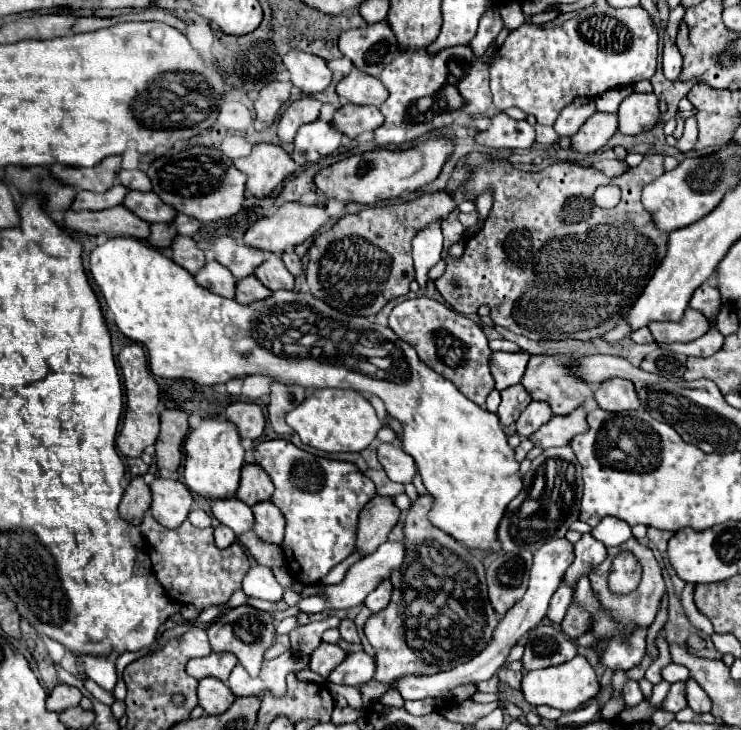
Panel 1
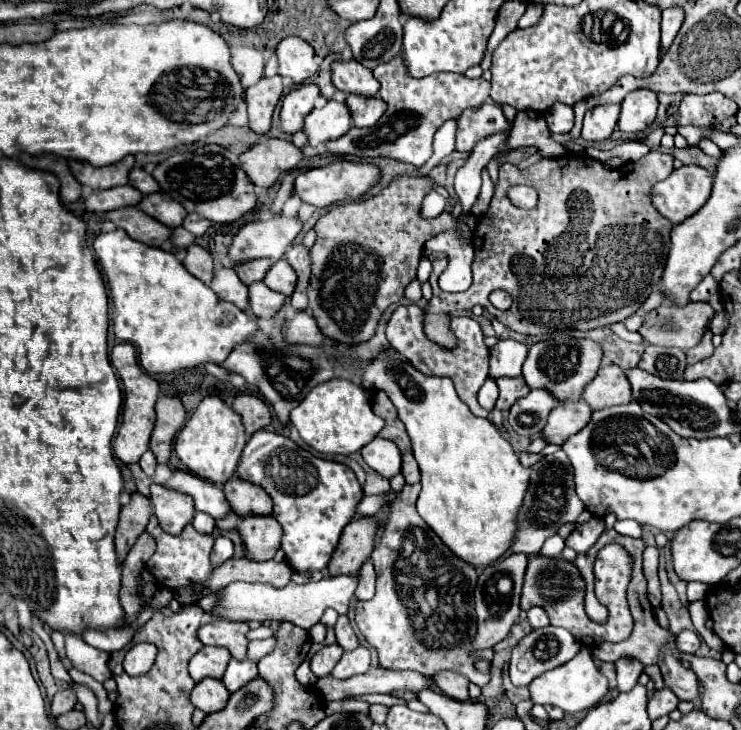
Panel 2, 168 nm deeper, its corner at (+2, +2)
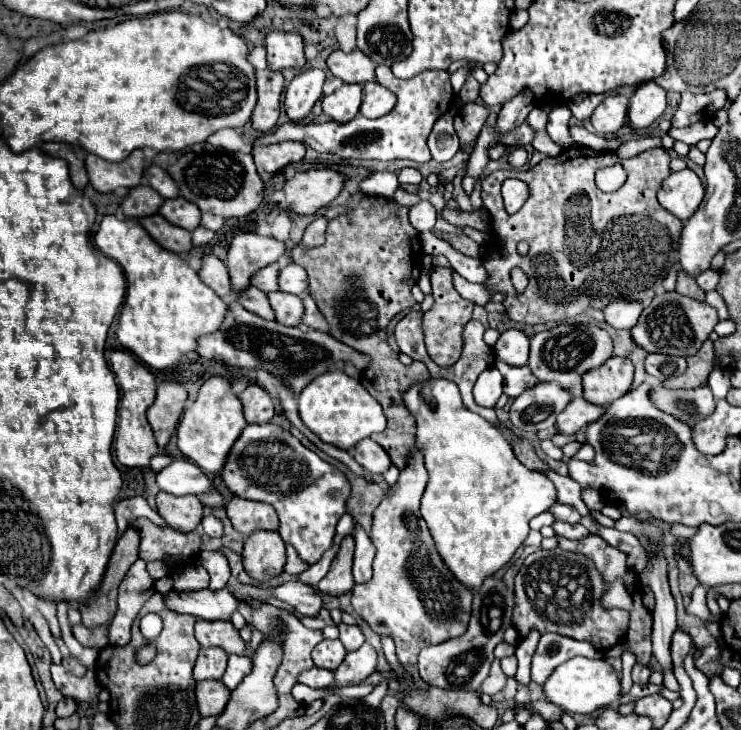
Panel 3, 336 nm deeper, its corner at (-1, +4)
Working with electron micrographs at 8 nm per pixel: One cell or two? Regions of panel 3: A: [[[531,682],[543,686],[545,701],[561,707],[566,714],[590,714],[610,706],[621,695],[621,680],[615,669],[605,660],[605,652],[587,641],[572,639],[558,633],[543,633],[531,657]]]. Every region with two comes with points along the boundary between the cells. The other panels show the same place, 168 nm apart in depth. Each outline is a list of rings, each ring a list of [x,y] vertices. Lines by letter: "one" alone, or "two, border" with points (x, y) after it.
A: two, border (604, 658), (580, 655), (569, 658), (545, 679), (543, 685)

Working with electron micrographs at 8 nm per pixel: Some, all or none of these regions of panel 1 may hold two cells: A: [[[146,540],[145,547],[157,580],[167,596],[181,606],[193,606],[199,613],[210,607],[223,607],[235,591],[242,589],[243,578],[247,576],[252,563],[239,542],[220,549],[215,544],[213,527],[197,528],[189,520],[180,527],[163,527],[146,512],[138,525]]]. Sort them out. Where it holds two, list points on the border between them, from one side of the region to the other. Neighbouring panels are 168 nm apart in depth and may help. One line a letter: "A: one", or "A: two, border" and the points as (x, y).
A: one

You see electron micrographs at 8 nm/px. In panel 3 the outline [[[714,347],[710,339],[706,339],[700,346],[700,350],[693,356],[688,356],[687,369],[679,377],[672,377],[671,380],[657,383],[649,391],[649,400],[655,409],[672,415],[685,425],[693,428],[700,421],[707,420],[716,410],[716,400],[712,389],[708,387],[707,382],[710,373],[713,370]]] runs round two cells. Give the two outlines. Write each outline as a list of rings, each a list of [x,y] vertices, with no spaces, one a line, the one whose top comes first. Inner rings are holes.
[[[706,339],[700,346],[700,350],[693,356],[688,356],[687,369],[679,377],[672,377],[664,381],[668,388],[694,389],[707,385],[710,373],[713,370],[714,347],[710,339]]]
[[[659,382],[650,389],[649,400],[655,409],[672,415],[691,428],[707,420],[716,410],[716,400],[708,385],[694,389],[675,389]]]

